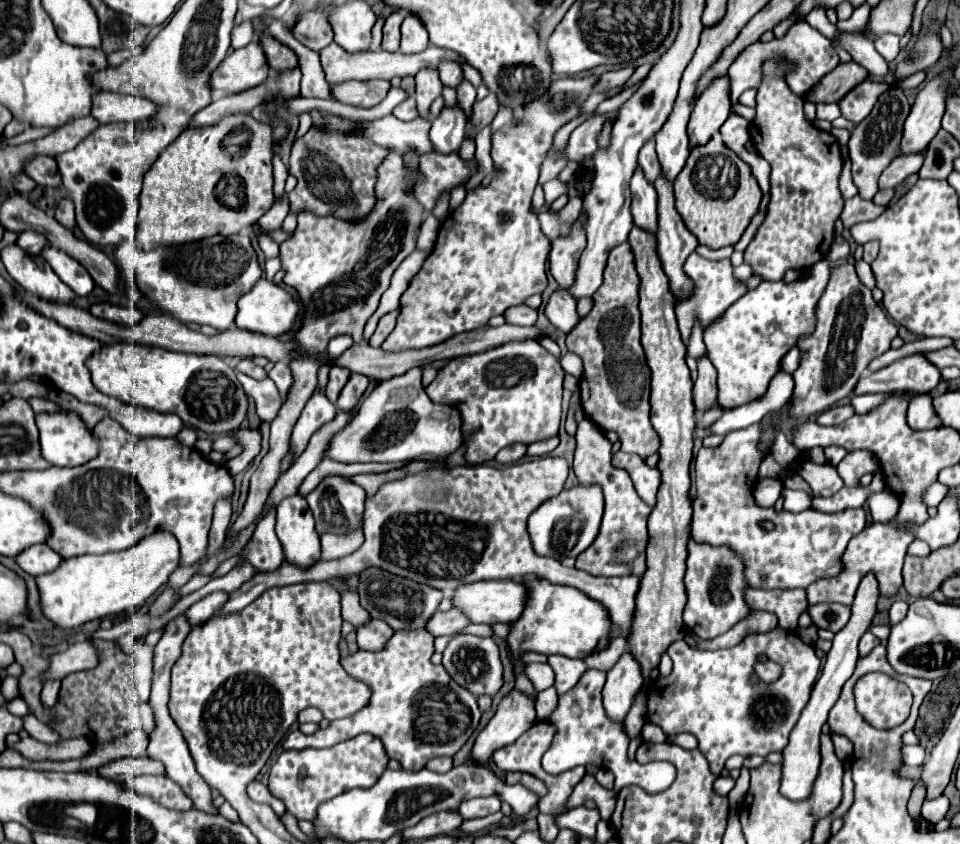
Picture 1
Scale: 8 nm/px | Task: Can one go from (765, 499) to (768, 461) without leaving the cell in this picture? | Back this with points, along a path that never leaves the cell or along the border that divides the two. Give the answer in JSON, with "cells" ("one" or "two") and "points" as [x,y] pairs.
{"cells":"two","points":[[757,481],[764,480],[765,478],[779,478]]}

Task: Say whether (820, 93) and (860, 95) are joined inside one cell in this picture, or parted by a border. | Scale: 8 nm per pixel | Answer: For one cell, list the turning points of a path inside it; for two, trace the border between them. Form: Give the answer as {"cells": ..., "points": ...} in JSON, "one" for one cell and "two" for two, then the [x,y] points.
{"cells":"two","points":[[839,103],[847,92],[850,92],[855,86],[858,86],[863,80],[870,77]]}

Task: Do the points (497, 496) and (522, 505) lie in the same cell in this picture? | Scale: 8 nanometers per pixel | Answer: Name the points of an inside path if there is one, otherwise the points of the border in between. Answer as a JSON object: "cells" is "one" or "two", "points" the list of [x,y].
{"cells":"one","points":[[500,512],[507,517]]}

